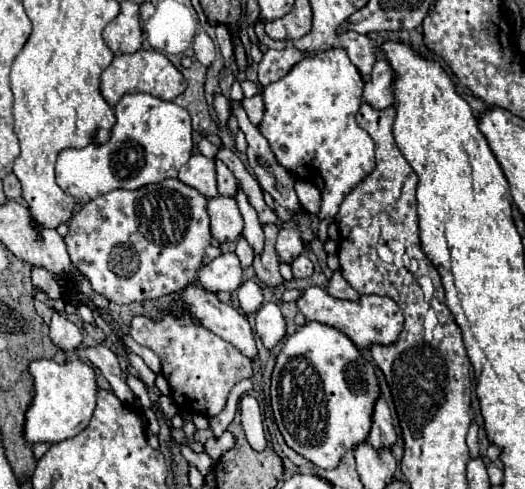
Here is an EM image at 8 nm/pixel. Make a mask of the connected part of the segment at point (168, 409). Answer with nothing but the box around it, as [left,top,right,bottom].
[158,394,178,420]

